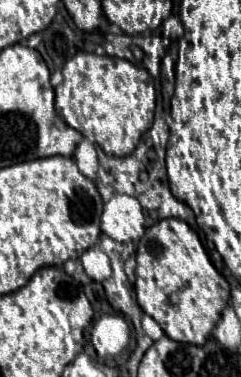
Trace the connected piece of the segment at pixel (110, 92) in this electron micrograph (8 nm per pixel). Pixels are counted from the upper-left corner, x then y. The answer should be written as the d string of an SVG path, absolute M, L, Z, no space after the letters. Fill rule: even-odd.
M78 52L64 68L64 82L56 86L56 112L68 126L94 136L93 140L108 156L128 156L134 152L140 136L152 126L156 108L156 89L150 74L128 60Z

